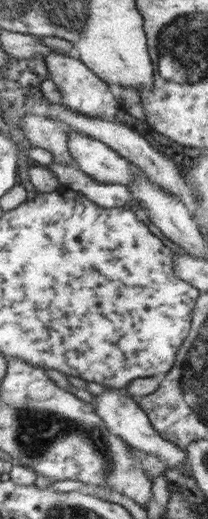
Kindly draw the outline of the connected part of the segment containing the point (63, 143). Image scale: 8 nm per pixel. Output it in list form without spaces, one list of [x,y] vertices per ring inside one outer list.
[[[26,110],[23,113],[22,119],[19,121],[19,129],[25,133],[26,139],[30,142],[31,147],[41,147],[46,151],[51,151],[53,161],[51,166],[56,163],[60,165],[75,165],[71,152],[68,149],[67,135],[74,131],[67,123],[59,119],[52,119],[48,116],[32,115]]]

